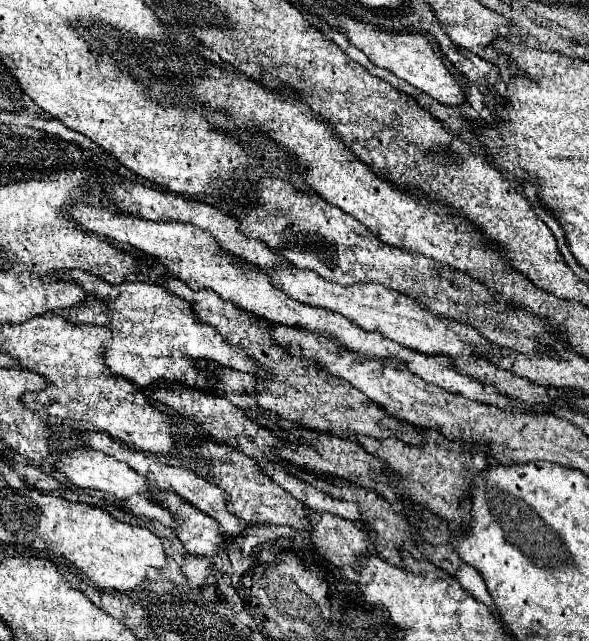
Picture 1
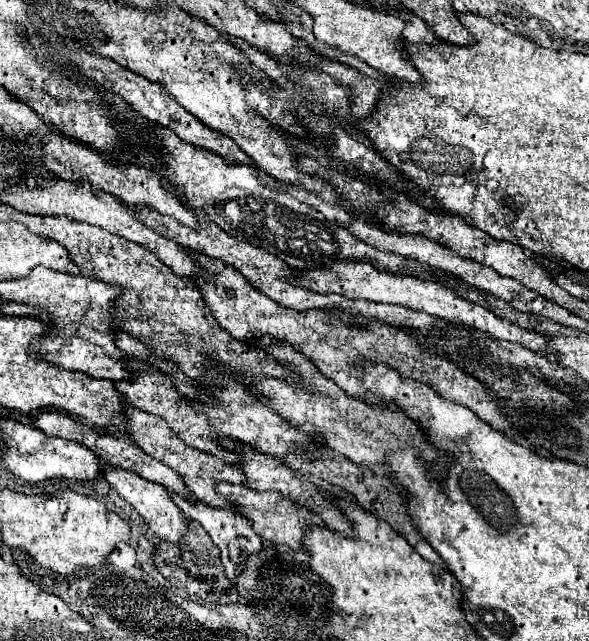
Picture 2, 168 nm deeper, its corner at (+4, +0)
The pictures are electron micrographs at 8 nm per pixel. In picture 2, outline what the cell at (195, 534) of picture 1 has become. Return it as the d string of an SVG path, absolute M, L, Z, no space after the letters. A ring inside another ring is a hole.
M106 467L104 473L106 473L108 483L112 483L114 489L144 517L144 520L150 525L150 529L152 529L153 533L156 533L156 536L165 541L170 541L170 543L176 543L186 535L188 519L180 511L180 507L170 499L166 487L162 487L158 483L152 483L152 481L144 481L142 477L136 477L136 473L128 473L124 469Z

